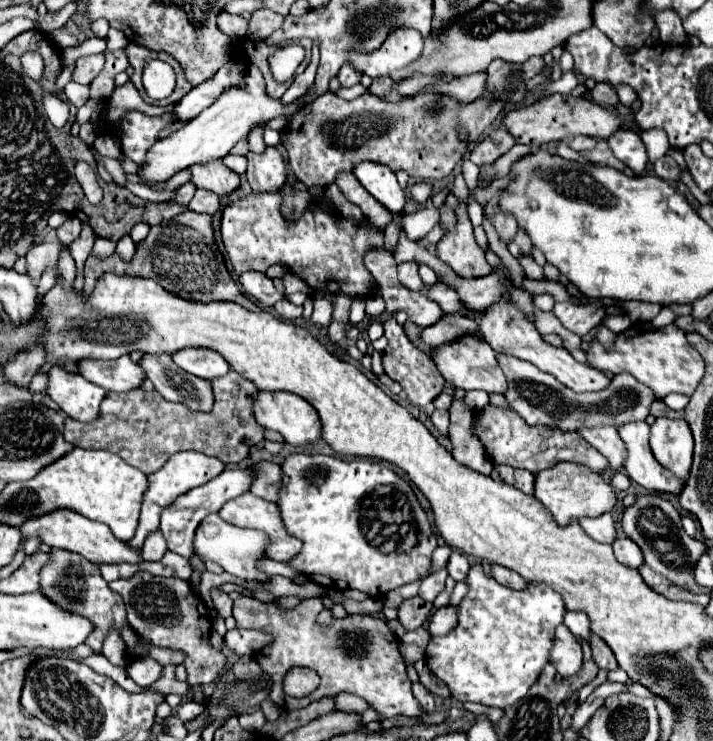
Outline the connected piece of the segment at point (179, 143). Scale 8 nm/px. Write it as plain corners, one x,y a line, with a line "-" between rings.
254,66
246,72
246,84
244,88
230,88
226,90
210,108
206,108
202,114
198,114
194,120
190,120
184,128
172,132
170,136
158,140
150,152
146,154
144,164
140,166
138,174
144,182
166,182
176,172
198,164
198,162
210,162
216,158
224,158
228,150
248,136
248,132
272,118
278,118
286,112
288,104
282,104
280,98
272,98
266,92
266,82
262,72

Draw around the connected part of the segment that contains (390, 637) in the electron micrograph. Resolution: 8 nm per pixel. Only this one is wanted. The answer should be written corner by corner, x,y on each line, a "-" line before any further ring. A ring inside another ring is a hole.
240,596
234,600
232,616
238,628
254,628
272,636
272,644
266,644
254,660
260,668
274,680
270,700
288,710
300,710
312,700
322,696
336,696
340,692
350,692
364,698
372,708
380,712
382,718
390,716
422,716
422,708
412,696
412,686
406,676
406,664
398,650
398,638
388,628
382,616
362,616
348,614
346,618
332,618
332,624
320,626
316,616
322,612
324,604
320,598
302,600
292,610
282,610
276,604
266,604
250,596
-
292,666
308,666
320,674
320,686
304,698
290,698
282,692
282,678

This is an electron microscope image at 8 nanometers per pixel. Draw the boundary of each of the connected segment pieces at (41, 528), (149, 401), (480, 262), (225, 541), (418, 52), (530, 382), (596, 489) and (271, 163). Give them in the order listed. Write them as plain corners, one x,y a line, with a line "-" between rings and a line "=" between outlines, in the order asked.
62,508
62,512
50,512
50,516
40,516
38,520
28,520
20,528
20,532
24,534
26,540
40,538
48,546
78,552
98,566
102,566
102,564
122,564
122,562
142,564
142,550
140,548
132,548
128,542
118,540
106,524
86,520
84,516
78,516
76,512
68,512
68,508
=
230,370
226,376
214,378
212,380
212,390
214,390
214,410
212,412
196,412
190,410
182,402
170,402
162,398
158,392
144,392
142,388
134,388
130,392
110,392
100,406
100,414
92,422
78,422
74,418
64,420
64,438
66,442
78,446
78,448
100,448
100,450
110,450
118,456
122,456
130,466
140,468
144,474
156,472
162,468
162,464
180,450
196,450
208,456
214,456
222,460
224,464
240,464
242,460
248,458
250,448
258,446
264,440
264,428
256,422
254,418
254,402
258,396
258,388
242,378
238,372
=
466,204
456,208
456,218
456,230
442,236
442,240
436,246
436,256
442,262
446,262
460,278
478,278
490,274
492,268
486,262
482,248
474,240
=
218,514
206,516
194,534
194,554
196,556
200,556
202,560
220,564
228,574
244,578
244,580
258,580
258,582
268,580
268,576
264,576
260,570
256,570
256,560
264,556
264,548
266,548
264,532
234,526
226,520
222,520
=
398,28
390,32
382,48
378,48
376,52
366,56
352,52
350,64
354,64
354,68
362,70
372,78
390,76
392,72
404,70
414,60
418,60
422,56
422,46
424,46
424,40
418,32
410,28
=
498,354
498,364
506,376
506,382
510,388
506,390
506,400
514,412
518,412
526,424
544,424
560,430
578,430
582,424
592,426
592,424
626,424
634,420
646,420
650,414
650,406
656,400
654,392
642,382
638,382
632,374
622,372
616,374
610,382
610,388
598,390
598,392
584,392
576,394
564,384
560,384
554,376
538,370
534,364
514,358
510,354
=
556,462
552,468
538,472
536,480
534,480
534,498
552,514
552,518
558,524
568,524
570,520
578,520
582,516
600,516
602,512
610,512
612,506
616,504
614,488
610,486
610,482
602,474
590,472
586,466
572,464
572,462
=
266,146
262,154
248,152
246,178
254,192
274,192
286,182
286,166
282,154
274,146

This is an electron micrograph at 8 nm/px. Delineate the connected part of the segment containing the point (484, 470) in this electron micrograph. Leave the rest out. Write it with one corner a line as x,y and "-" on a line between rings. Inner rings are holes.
454,404
450,408
450,442
452,442
452,456
468,466
474,468
480,474
490,476
490,472
494,470
492,460
488,458
486,450
482,448
482,442
478,440
478,436
470,430
474,420
474,412
470,408
466,408
464,404

